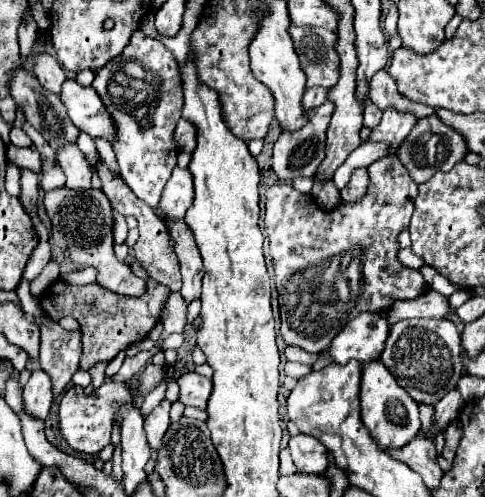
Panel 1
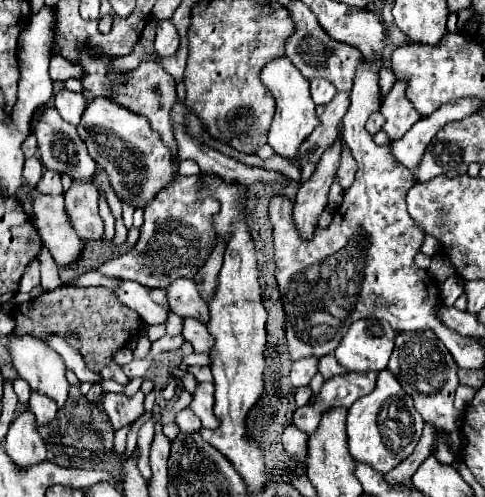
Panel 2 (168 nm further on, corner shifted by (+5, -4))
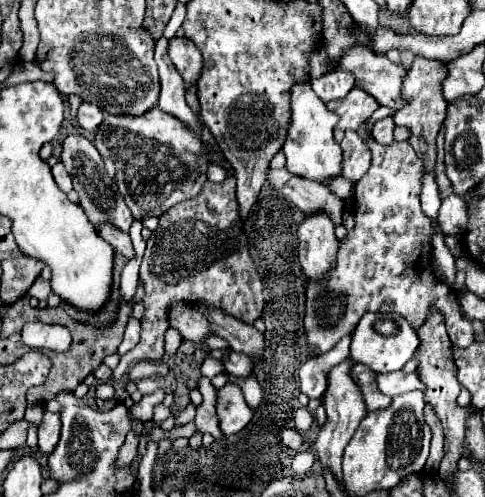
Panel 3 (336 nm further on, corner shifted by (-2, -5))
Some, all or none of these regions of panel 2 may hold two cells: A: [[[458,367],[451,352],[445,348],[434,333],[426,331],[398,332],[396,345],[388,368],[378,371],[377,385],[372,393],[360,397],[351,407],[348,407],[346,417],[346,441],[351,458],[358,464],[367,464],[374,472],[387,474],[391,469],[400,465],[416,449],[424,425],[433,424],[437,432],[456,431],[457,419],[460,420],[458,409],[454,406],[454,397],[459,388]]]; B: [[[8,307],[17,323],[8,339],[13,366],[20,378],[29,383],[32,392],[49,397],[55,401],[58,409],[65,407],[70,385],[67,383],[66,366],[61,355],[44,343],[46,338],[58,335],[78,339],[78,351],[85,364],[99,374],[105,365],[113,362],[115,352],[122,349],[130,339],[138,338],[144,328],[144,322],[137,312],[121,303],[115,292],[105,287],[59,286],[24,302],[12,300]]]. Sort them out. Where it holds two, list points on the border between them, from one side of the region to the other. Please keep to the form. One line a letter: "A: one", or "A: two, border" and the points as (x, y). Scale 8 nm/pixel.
A: two, border (388, 368), (411, 398), (414, 408), (426, 423)
B: two, border (12, 335), (30, 334), (43, 340)

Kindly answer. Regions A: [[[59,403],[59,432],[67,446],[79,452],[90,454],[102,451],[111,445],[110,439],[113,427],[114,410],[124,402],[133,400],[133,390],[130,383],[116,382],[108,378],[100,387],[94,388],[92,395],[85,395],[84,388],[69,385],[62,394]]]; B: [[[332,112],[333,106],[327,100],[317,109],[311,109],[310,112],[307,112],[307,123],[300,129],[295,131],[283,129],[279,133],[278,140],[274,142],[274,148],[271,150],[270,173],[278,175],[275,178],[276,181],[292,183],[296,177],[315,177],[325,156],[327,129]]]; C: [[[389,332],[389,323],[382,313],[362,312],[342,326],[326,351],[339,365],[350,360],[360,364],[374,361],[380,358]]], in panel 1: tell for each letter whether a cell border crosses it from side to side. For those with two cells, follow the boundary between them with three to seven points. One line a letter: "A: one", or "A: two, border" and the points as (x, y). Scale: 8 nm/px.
A: one
B: one
C: one

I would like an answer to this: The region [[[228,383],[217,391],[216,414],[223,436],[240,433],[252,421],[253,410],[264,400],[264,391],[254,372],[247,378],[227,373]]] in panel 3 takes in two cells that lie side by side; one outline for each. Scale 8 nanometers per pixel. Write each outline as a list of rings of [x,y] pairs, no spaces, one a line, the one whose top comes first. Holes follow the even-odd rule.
[[[252,372],[247,378],[240,378],[227,373],[227,379],[228,382],[239,386],[249,408],[255,410],[261,404],[262,400],[264,400],[263,387],[256,373]]]
[[[231,382],[217,391],[216,414],[223,436],[240,433],[252,421],[253,409],[244,399],[239,386]]]

